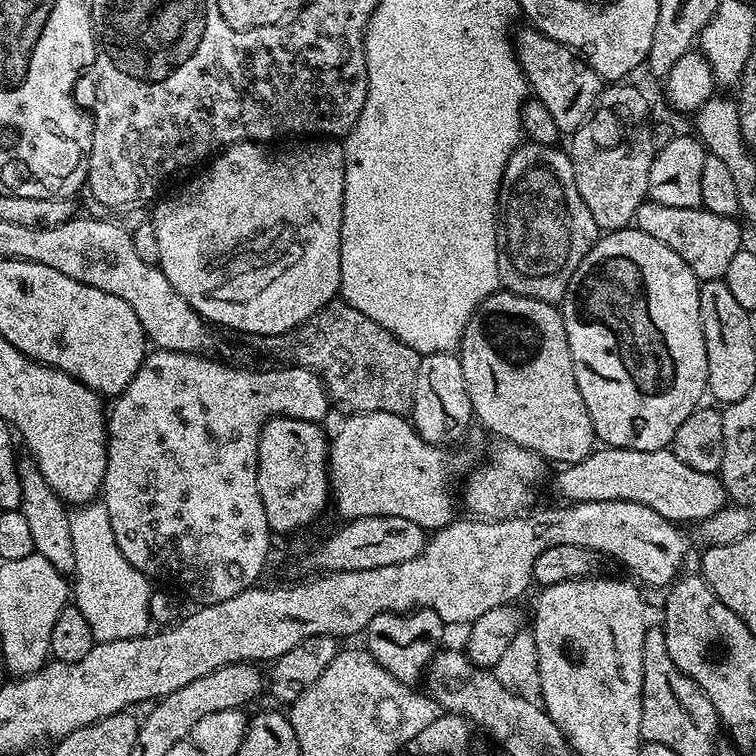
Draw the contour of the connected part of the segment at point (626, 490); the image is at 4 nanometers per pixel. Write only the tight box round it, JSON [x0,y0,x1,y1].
[556,446,726,522]

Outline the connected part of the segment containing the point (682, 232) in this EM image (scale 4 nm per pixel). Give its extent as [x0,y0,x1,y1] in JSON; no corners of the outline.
[635,199,742,280]

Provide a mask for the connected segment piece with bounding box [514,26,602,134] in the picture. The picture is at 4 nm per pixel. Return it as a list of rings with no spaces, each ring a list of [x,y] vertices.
[[[524,26],[524,29],[518,32],[514,36],[516,61],[524,71],[531,95],[540,100],[542,106],[546,106],[546,110],[550,110],[561,134],[577,132],[587,122],[600,100],[600,76],[584,61],[583,56],[539,32],[537,28]]]

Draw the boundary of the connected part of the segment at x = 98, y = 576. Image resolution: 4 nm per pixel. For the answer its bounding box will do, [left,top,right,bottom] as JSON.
[70,502,153,642]

